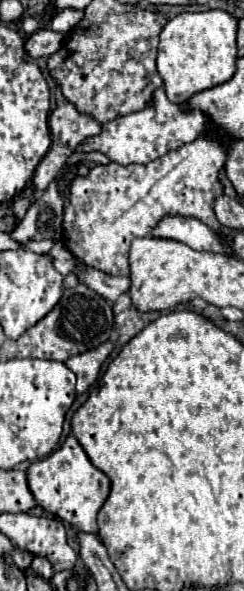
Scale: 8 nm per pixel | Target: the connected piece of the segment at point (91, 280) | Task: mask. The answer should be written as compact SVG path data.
M72 255L72 261L74 261L74 269L72 273L78 277L78 281L86 287L90 287L92 291L96 291L100 297L106 297L106 301L114 303L118 295L126 293L126 289L130 287L130 279L128 277L114 277L114 275L108 275L100 269L94 269L90 265L86 265L82 259L74 257Z

